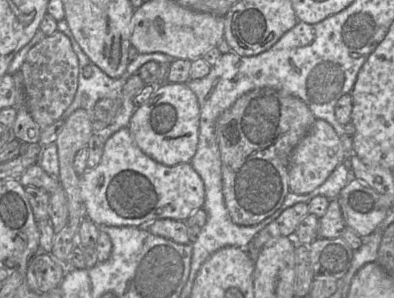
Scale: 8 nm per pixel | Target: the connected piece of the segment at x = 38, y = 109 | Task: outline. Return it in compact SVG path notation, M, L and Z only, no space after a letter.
M58 30L28 51L21 66L23 102L41 130L52 125L71 105L78 88L78 75L79 61L71 41Z

